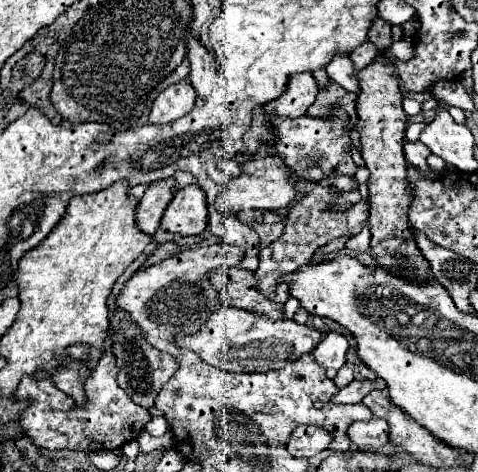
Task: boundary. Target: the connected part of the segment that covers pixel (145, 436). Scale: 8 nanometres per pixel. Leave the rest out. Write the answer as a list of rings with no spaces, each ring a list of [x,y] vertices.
[[[168,429],[164,433],[164,437],[152,437],[148,431],[144,431],[140,437],[138,437],[138,443],[140,443],[140,451],[144,453],[150,453],[150,451],[156,451],[156,449],[168,449],[174,445],[174,433]]]

